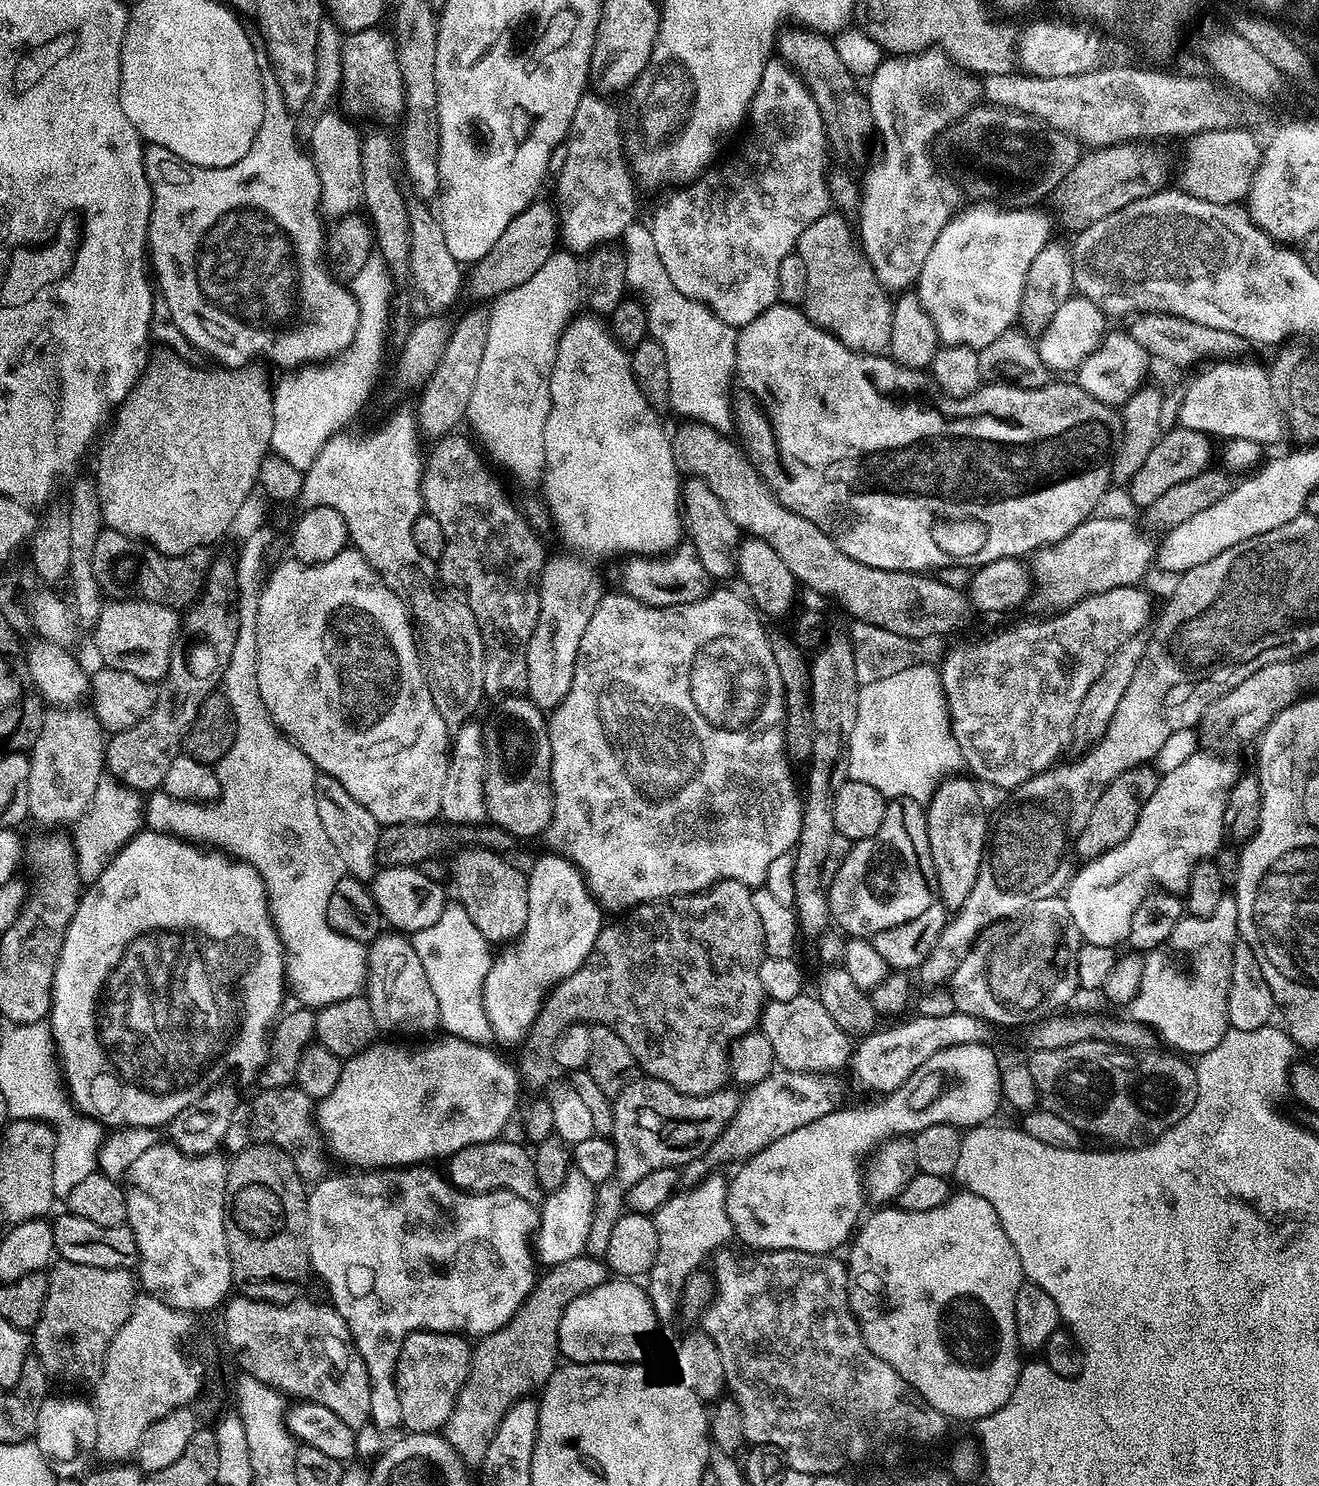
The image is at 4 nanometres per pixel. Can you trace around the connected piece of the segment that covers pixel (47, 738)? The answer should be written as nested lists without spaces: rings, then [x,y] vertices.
[[[47,713],[44,725],[30,749],[30,778],[28,779],[28,810],[40,820],[53,820],[60,824],[63,820],[79,821],[88,804],[92,801],[94,790],[106,772],[106,736],[99,720],[93,714],[78,713],[72,716]]]

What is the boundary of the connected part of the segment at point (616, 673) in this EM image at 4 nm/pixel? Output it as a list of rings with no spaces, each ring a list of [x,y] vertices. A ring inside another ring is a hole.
[[[713,591],[712,595],[705,600],[690,602],[689,604],[666,604],[657,606],[636,600],[633,596],[619,594],[620,596],[605,595],[600,604],[594,610],[590,622],[586,626],[586,634],[582,634],[582,642],[576,651],[576,665],[572,671],[572,681],[560,703],[551,709],[548,722],[548,733],[550,734],[550,750],[552,751],[552,817],[546,829],[548,844],[553,853],[563,857],[578,869],[587,885],[588,892],[597,905],[608,908],[620,908],[619,910],[631,910],[637,904],[647,904],[650,900],[666,900],[673,896],[691,896],[695,893],[705,891],[721,880],[737,880],[747,884],[751,889],[757,889],[763,885],[766,878],[766,870],[770,870],[770,862],[782,854],[793,851],[796,847],[796,839],[799,837],[799,826],[802,823],[802,792],[796,789],[796,780],[792,777],[793,765],[790,763],[784,746],[785,707],[784,690],[782,679],[779,677],[778,665],[774,662],[771,653],[768,633],[765,626],[760,625],[761,617],[757,609],[743,596],[735,596],[732,592]]]

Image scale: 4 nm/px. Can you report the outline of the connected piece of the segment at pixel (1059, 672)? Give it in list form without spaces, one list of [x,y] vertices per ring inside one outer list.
[[[1140,586],[1111,588],[1096,596],[1087,596],[1072,607],[1057,611],[1053,620],[1020,624],[981,644],[949,654],[942,667],[942,683],[948,699],[952,737],[958,742],[963,763],[977,776],[977,781],[985,780],[996,788],[1015,790],[1043,765],[1040,764],[1043,760],[1050,759],[1059,750],[1064,735],[1073,731],[1086,690],[1094,686],[1110,654],[1114,654],[1122,642],[1141,635],[1143,628],[1149,627],[1153,619],[1152,600],[1142,589]]]

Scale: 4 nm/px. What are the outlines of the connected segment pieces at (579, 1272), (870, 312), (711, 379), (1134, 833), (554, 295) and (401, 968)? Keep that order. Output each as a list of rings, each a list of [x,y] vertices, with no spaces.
[[[579,1255],[570,1258],[566,1262],[558,1262],[547,1269],[548,1272],[539,1277],[532,1285],[530,1294],[522,1302],[522,1306],[498,1330],[494,1330],[488,1336],[479,1341],[480,1345],[472,1348],[472,1366],[468,1370],[468,1377],[464,1385],[460,1387],[460,1393],[452,1406],[452,1413],[448,1421],[444,1423],[442,1435],[453,1448],[465,1465],[483,1465],[486,1458],[486,1450],[490,1450],[490,1438],[498,1430],[502,1418],[506,1418],[508,1411],[520,1400],[529,1399],[533,1394],[539,1393],[552,1373],[558,1367],[558,1353],[560,1343],[558,1342],[558,1326],[562,1322],[562,1314],[574,1298],[578,1298],[583,1292],[588,1292],[594,1286],[604,1283],[609,1279],[608,1265],[603,1259],[593,1256]]]
[[[825,214],[806,226],[806,230],[800,235],[800,241],[796,243],[795,251],[806,265],[806,298],[802,311],[811,324],[817,324],[822,331],[829,332],[835,340],[842,341],[855,352],[883,353],[892,333],[893,301],[888,301],[889,293],[876,277],[876,271],[869,264],[867,256],[854,243],[853,229],[852,232],[848,229],[842,217],[832,215]]]
[[[634,222],[623,234],[622,261],[624,282],[642,301],[648,316],[647,335],[656,340],[666,354],[666,370],[670,374],[670,404],[673,409],[727,433],[733,425],[729,388],[736,365],[736,336],[704,304],[686,298],[666,274],[662,258],[654,246],[654,238],[647,227]]]
[[[1197,750],[1193,756],[1174,766],[1174,770],[1163,773],[1159,777],[1154,794],[1150,794],[1150,798],[1142,806],[1142,814],[1127,838],[1098,857],[1100,864],[1095,864],[1093,860],[1087,861],[1092,868],[1084,864],[1088,872],[1081,867],[1084,876],[1076,872],[1080,880],[1075,876],[1071,877],[1071,880],[1076,883],[1076,888],[1068,884],[1066,890],[1072,893],[1070,914],[1076,912],[1074,920],[1080,920],[1078,930],[1084,928],[1080,935],[1088,932],[1088,936],[1092,936],[1092,942],[1100,940],[1098,946],[1111,948],[1123,945],[1130,932],[1130,918],[1134,918],[1134,910],[1138,910],[1136,900],[1144,900],[1148,897],[1150,891],[1148,879],[1156,883],[1153,885],[1157,889],[1171,894],[1184,894],[1188,891],[1188,880],[1196,864],[1215,857],[1214,854],[1219,850],[1220,843],[1225,843],[1226,840],[1224,834],[1226,802],[1230,798],[1230,790],[1242,775],[1242,769],[1234,761],[1223,760],[1216,755],[1220,754],[1212,750]]]
[[[556,250],[550,258],[546,258],[546,262],[542,262],[542,266],[530,278],[526,278],[526,282],[522,282],[522,286],[514,286],[514,290],[506,290],[501,296],[495,297],[491,301],[492,308],[488,312],[488,329],[486,330],[486,346],[482,350],[482,366],[478,366],[478,382],[474,382],[474,394],[470,394],[470,406],[466,417],[467,423],[472,423],[472,428],[476,431],[475,439],[482,445],[483,451],[490,457],[496,452],[492,460],[499,464],[504,460],[504,456],[500,456],[500,452],[508,452],[508,444],[516,444],[516,440],[542,440],[540,438],[540,428],[546,430],[546,418],[550,414],[550,406],[552,399],[550,398],[550,378],[554,370],[554,362],[558,354],[560,340],[564,337],[568,325],[572,323],[577,315],[576,307],[582,304],[582,292],[580,296],[580,286],[582,290],[582,264],[573,253],[567,250]]]
[[[381,934],[371,941],[366,948],[366,999],[374,1014],[374,1022],[381,1033],[401,1032],[404,1038],[420,1038],[432,1034],[435,1028],[441,1027],[438,998],[434,998],[434,990],[430,990],[430,978],[426,978],[426,970],[422,970],[422,962],[414,950],[411,939],[404,934]]]

